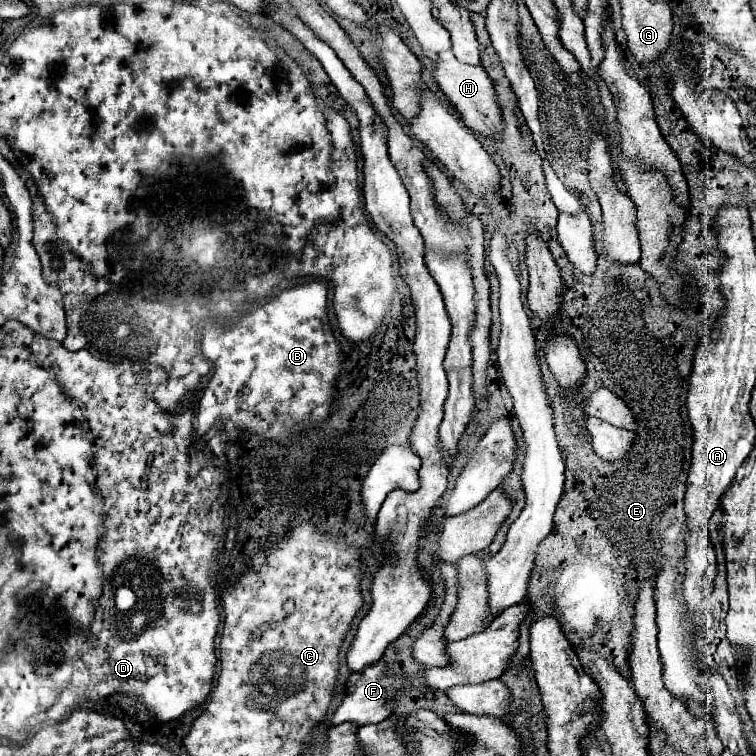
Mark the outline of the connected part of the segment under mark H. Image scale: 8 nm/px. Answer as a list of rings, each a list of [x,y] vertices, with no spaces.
[[[442,52],[440,62],[436,62],[434,80],[440,86],[440,90],[448,96],[448,100],[458,108],[458,112],[462,114],[468,128],[472,128],[474,132],[478,132],[486,138],[494,138],[496,134],[502,132],[504,124],[502,124],[502,110],[496,100],[496,90],[494,90],[492,80],[480,66],[462,64],[456,60],[456,56],[452,52]]]

